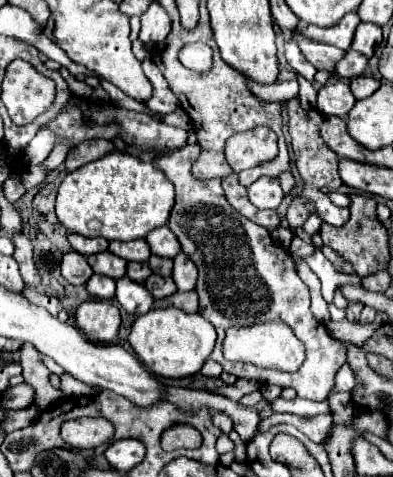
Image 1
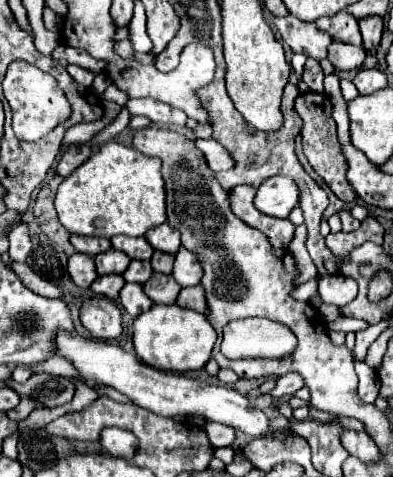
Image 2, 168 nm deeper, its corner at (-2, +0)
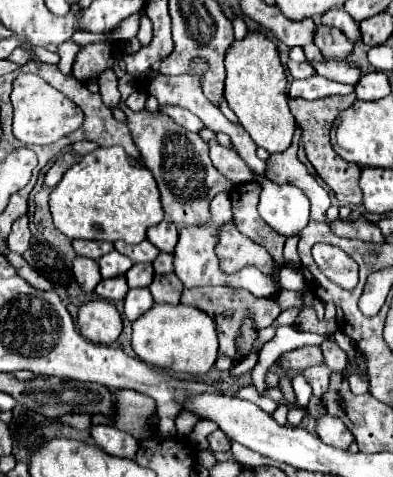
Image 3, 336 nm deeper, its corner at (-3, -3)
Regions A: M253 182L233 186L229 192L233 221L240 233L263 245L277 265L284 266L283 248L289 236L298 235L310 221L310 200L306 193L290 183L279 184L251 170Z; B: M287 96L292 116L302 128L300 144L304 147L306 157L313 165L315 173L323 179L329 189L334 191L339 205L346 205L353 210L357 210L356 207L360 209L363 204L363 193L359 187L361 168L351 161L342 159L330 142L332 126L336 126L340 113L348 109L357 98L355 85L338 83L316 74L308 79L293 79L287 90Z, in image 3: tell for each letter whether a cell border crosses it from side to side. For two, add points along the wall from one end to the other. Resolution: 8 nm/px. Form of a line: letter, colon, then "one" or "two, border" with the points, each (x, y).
A: two, border (253, 182), (260, 188), (256, 206), (259, 216), (272, 228), (287, 237)
B: two, border (354, 94), (333, 95), (315, 99), (288, 97)

